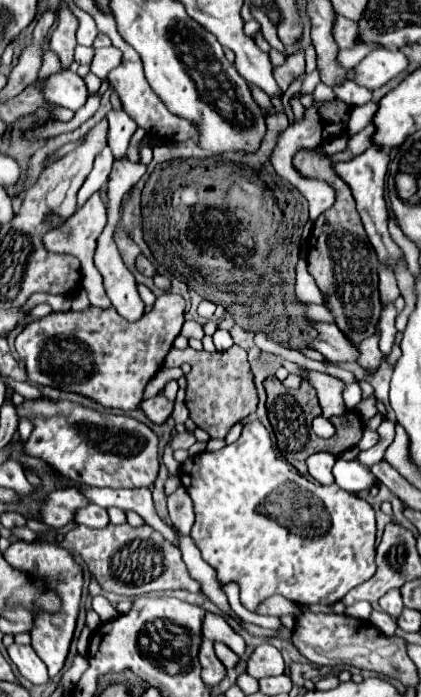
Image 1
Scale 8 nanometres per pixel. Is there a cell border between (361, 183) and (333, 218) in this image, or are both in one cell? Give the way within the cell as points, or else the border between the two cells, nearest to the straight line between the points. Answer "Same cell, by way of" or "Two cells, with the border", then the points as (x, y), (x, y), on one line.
Two cells, with the border (335, 163), (336, 173), (351, 187), (352, 195), (356, 200), (357, 210), (362, 218), (369, 242), (372, 244), (373, 250), (376, 250), (376, 253)

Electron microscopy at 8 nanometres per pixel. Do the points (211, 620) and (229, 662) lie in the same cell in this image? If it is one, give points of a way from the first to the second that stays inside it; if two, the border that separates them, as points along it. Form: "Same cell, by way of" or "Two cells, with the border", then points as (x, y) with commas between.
Two cells, with the border (215, 644), (217, 642), (225, 643), (230, 649), (232, 649), (232, 651), (234, 651), (234, 653), (236, 653), (236, 655), (239, 655), (241, 657)

